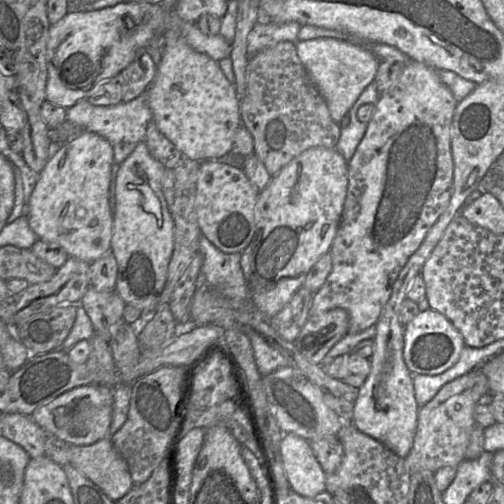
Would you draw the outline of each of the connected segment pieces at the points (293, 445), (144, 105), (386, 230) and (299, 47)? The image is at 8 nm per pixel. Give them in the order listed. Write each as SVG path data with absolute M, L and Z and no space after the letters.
M288 433L280 442L280 452L286 478L294 492L314 497L326 490L326 474L307 440Z
M147 90L132 101L110 106L96 106L82 99L66 109L66 121L106 138L114 150L113 163L120 165L140 142L144 142L147 126L152 121Z
M408 60L405 63L399 78L384 93L380 94L375 103L375 109L371 119L367 124L365 135L359 143L354 155L348 162L348 186L343 211L333 239L329 253L332 259L332 269L324 284L313 293L309 316L319 315L333 308L346 310L349 317L349 327L347 334L357 334L368 327L374 325L390 297L393 284L400 271L406 264L409 257L421 245L429 229L437 221L449 204L453 190L453 160L451 154L451 125L453 115L458 102L451 90L440 80L438 71L431 66L415 61Z
M334 38L297 41L295 47L310 80L324 98L331 118L340 124L362 91L374 81L379 59L369 50Z

